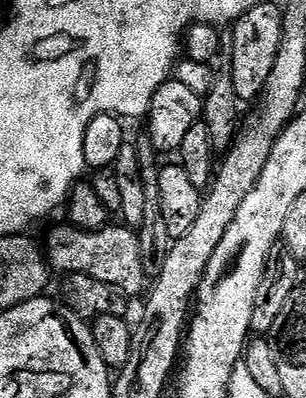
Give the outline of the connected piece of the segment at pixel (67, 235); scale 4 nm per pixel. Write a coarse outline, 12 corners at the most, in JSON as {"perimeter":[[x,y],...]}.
{"perimeter":[[134,228],[49,230],[54,272],[89,275],[131,297],[149,280]]}

